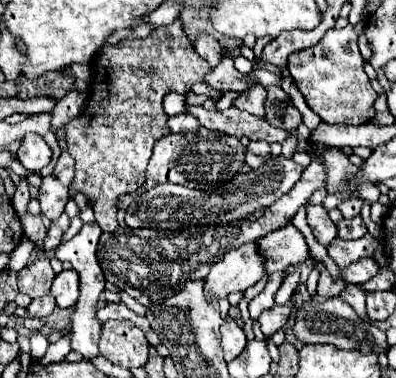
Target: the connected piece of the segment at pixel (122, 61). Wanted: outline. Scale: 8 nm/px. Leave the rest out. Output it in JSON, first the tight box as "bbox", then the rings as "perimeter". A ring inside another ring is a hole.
{"bbox":[65,19,211,231],"perimeter":[[[179,19],[173,25],[159,27],[151,31],[145,39],[133,39],[133,41],[121,41],[115,47],[103,47],[101,53],[93,61],[95,67],[95,81],[93,81],[93,95],[87,103],[87,109],[79,119],[73,119],[65,127],[65,139],[67,139],[67,151],[75,159],[75,179],[71,185],[71,195],[81,191],[87,199],[95,199],[95,221],[103,231],[115,231],[119,227],[117,221],[117,205],[119,197],[125,193],[133,193],[145,183],[145,169],[151,159],[151,149],[163,135],[169,133],[167,127],[167,115],[163,111],[163,97],[169,91],[187,93],[193,83],[203,81],[203,75],[211,71],[211,65],[201,59],[187,35],[183,35]]]}

